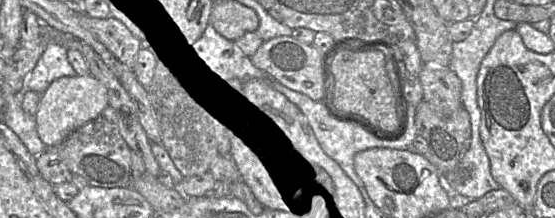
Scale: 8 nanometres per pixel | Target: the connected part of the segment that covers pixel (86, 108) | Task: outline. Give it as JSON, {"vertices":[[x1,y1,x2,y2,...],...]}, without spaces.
{"vertices":[[91,74,55,79,40,98,35,114,37,133,47,147,55,146,74,130,95,119,108,104,107,88]]}

